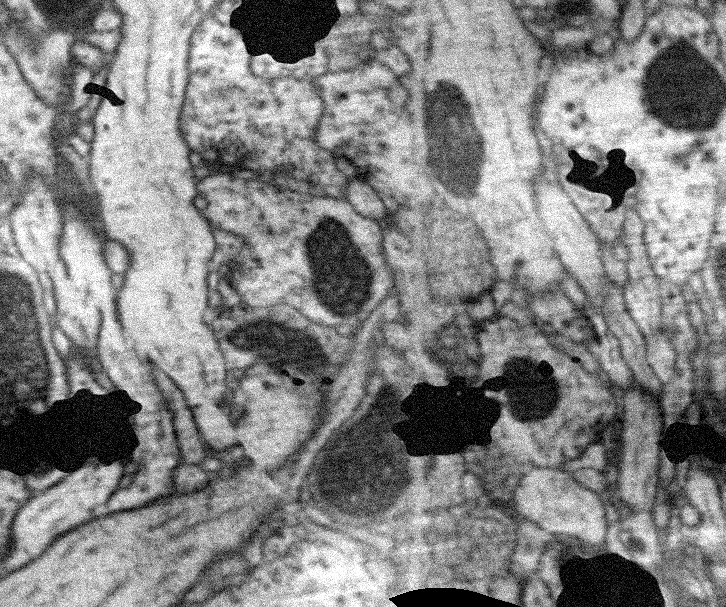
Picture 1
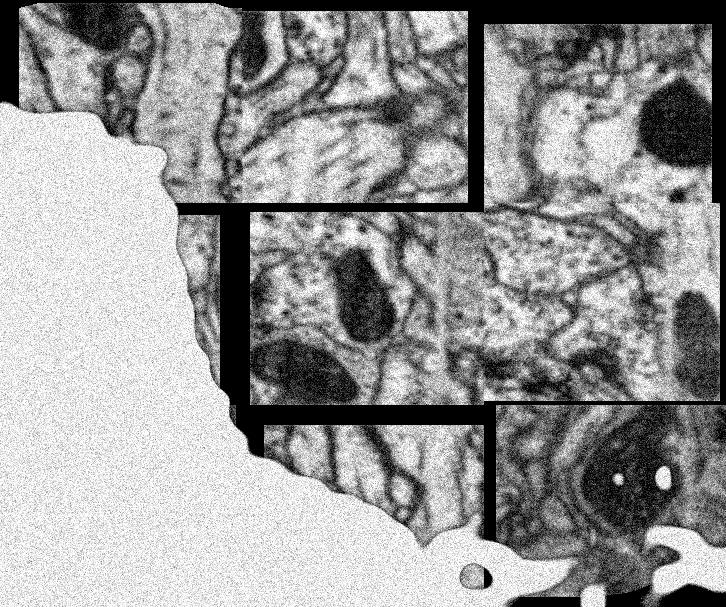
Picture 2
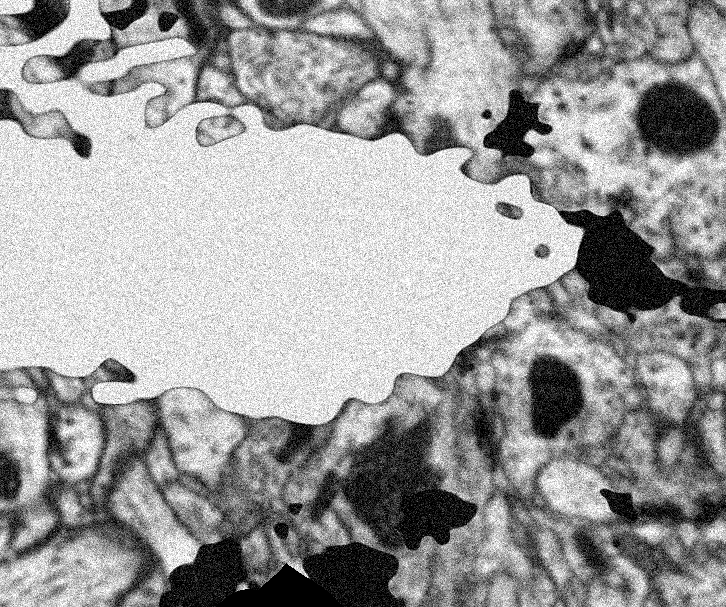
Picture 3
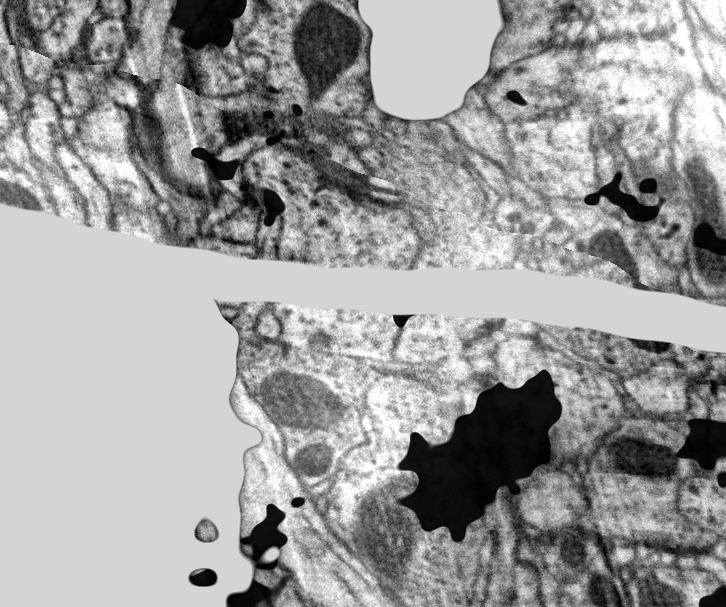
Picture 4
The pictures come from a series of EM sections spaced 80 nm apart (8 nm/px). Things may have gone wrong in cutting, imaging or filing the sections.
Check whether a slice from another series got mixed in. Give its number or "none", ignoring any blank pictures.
none

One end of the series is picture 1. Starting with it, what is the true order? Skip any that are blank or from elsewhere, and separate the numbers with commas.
1, 2, 3, 4

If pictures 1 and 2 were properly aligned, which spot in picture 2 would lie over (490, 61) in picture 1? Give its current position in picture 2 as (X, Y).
(492, 98)

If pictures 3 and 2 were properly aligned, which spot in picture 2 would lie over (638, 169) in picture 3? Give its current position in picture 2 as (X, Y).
(639, 178)

